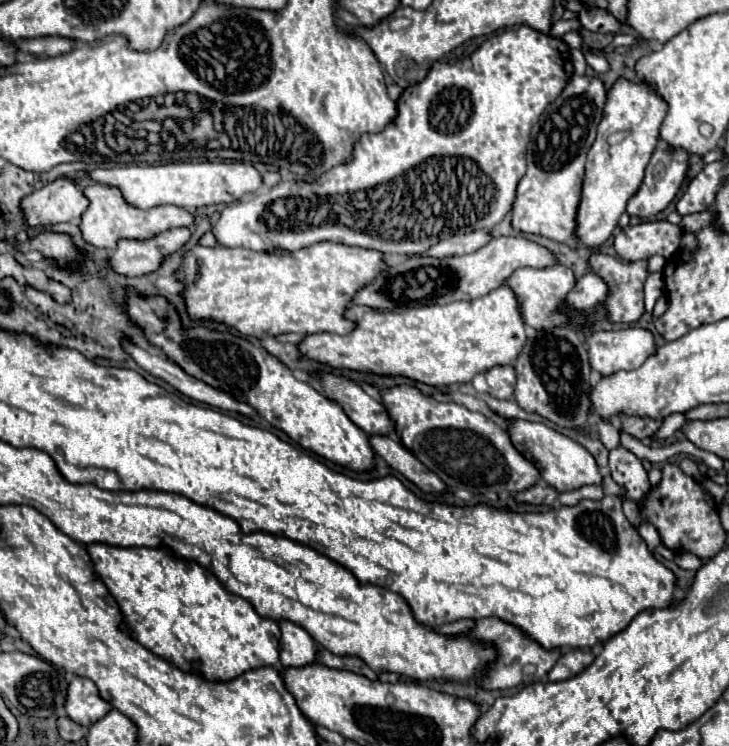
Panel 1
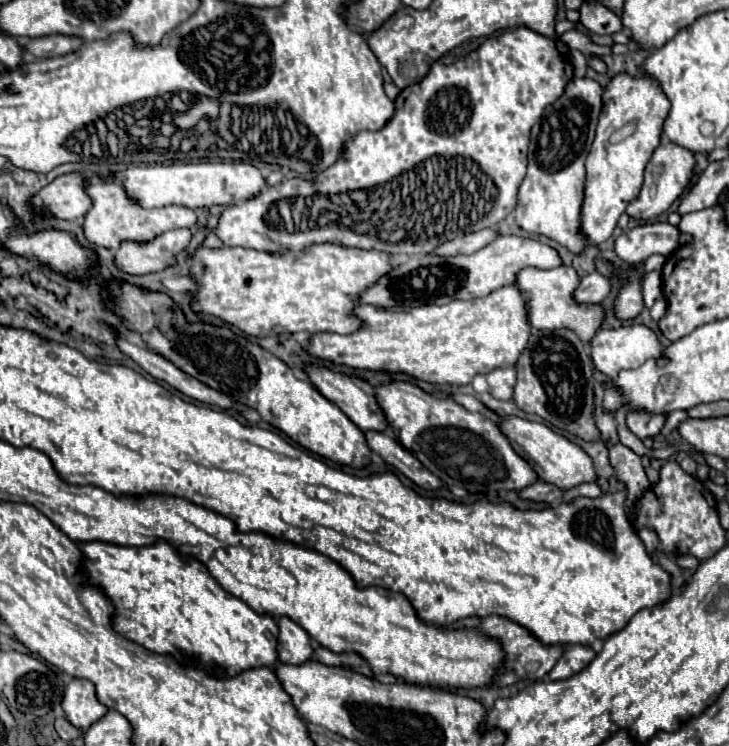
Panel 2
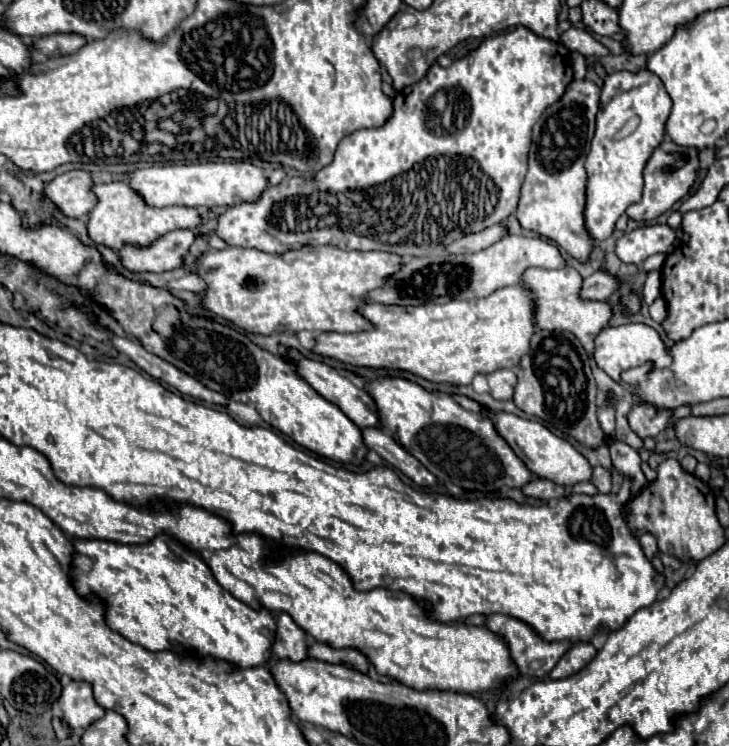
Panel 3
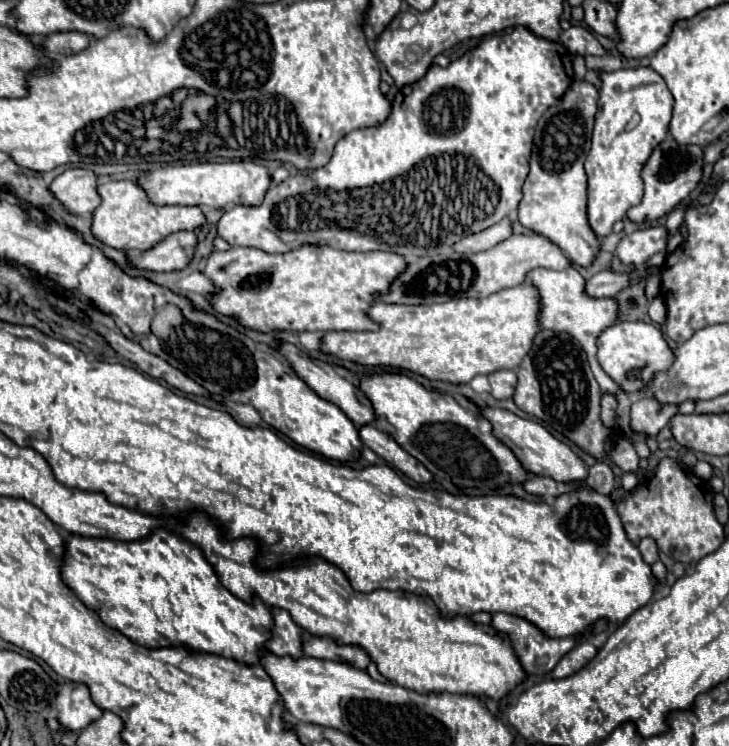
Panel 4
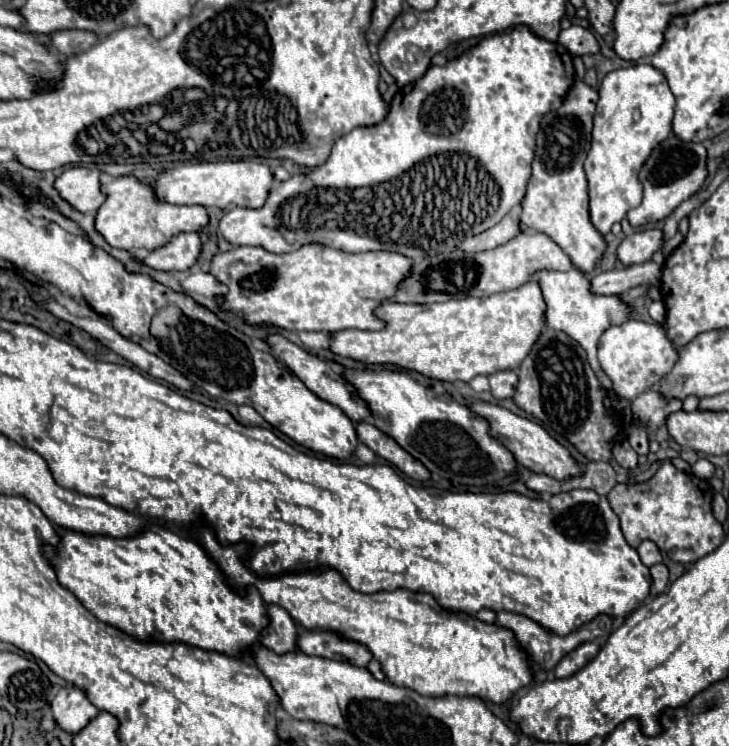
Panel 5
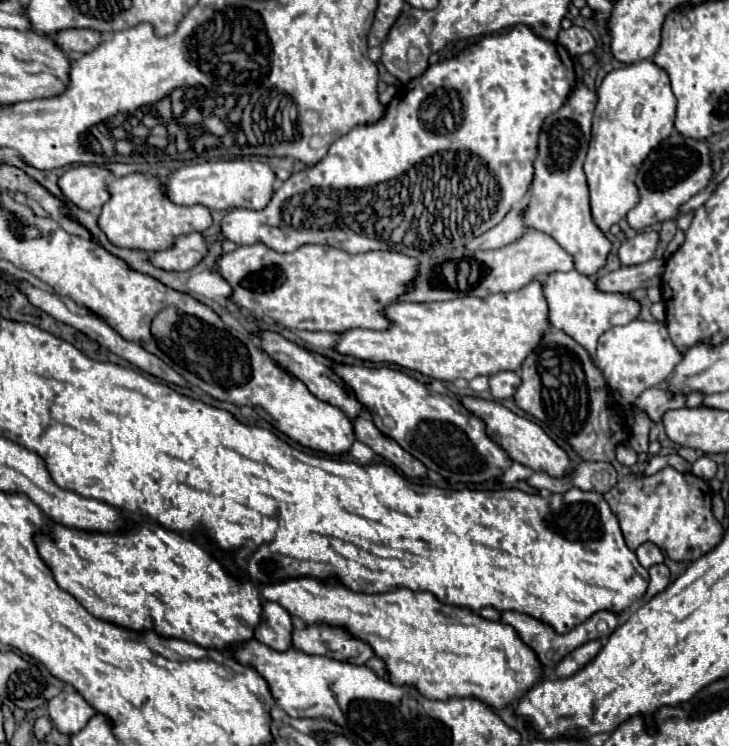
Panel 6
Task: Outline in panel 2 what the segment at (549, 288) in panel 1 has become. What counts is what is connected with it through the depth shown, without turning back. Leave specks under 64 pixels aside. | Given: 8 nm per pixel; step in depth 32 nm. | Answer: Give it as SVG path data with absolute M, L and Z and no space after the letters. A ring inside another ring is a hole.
M558 266L554 270L524 268L516 278L516 286L528 298L528 316L530 316L532 328L540 328L540 330L568 328L576 332L576 336L580 336L584 344L590 346L592 336L600 330L606 318L606 310L600 304L578 304L574 300L574 292L578 284L580 284L580 276L570 266Z

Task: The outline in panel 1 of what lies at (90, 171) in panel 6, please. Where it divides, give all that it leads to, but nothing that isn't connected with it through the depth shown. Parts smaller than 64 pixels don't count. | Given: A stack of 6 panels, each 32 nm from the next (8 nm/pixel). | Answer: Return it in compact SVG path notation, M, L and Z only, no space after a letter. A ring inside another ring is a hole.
M58 178L22 200L22 212L32 228L54 222L78 222L88 198L72 178Z

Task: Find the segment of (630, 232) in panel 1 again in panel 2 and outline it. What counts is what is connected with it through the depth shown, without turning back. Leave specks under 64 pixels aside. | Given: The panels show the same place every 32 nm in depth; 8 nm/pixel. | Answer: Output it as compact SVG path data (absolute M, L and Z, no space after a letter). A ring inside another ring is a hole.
M668 222L644 224L616 238L616 254L628 264L642 264L652 254L670 256L680 244L680 232Z

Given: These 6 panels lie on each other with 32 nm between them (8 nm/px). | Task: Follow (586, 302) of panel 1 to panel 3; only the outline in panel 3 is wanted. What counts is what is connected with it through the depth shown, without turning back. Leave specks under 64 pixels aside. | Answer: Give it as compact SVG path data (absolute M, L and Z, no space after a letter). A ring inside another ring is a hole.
M608 270L596 272L596 274L592 274L590 278L584 280L584 284L582 284L582 298L606 300L620 288L620 284L622 282L616 276L612 276Z

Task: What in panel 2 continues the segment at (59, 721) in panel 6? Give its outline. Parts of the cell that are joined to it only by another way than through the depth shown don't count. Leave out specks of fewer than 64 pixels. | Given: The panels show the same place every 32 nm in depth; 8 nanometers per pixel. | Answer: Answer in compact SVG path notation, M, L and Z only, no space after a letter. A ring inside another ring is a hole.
M72 678L66 684L62 708L66 712L66 720L82 730L100 720L108 710L104 704L98 702L94 684L80 678Z

